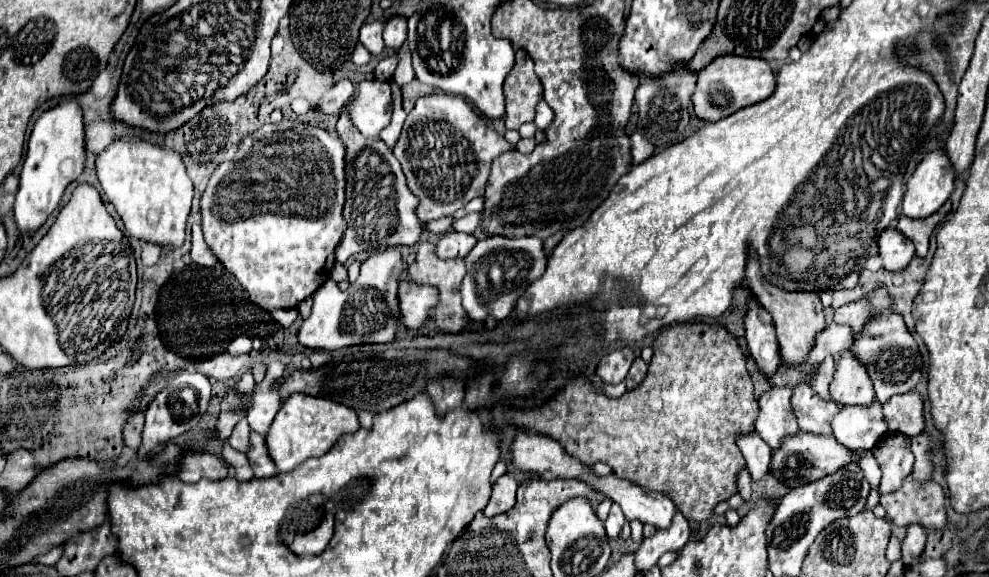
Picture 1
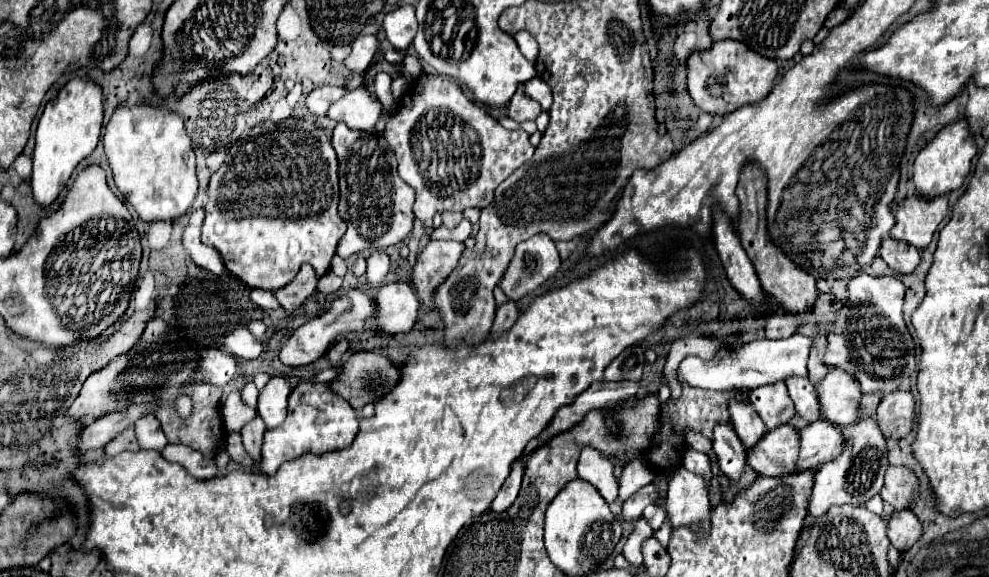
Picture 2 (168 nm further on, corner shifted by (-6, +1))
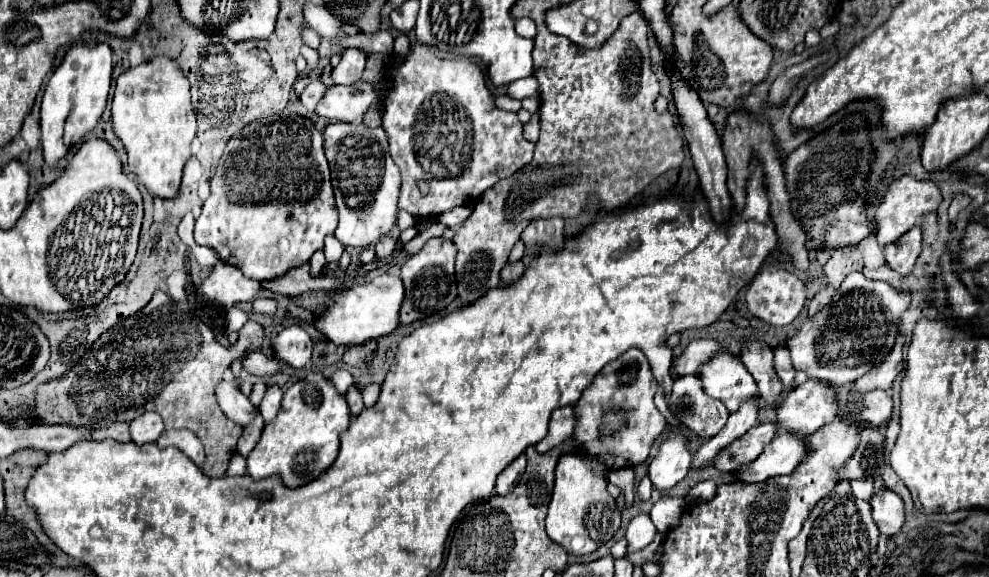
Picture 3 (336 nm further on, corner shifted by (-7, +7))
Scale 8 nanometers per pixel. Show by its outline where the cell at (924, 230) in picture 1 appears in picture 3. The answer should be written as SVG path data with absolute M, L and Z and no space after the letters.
M903 175L901 179L893 181L887 187L881 203L875 209L873 221L875 221L877 243L881 247L885 247L885 245L897 241L903 233L907 233L907 229L911 229L919 223L919 217L923 217L927 213L933 213L939 207L939 203L941 203L941 193L939 193L937 183L933 183L933 181L917 181L911 175Z

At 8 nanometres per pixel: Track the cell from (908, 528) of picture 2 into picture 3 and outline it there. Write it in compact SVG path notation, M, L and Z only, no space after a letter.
M881 489L869 499L869 505L871 505L873 521L877 523L877 527L883 535L891 537L903 527L905 509L903 509L903 501L897 493L893 493L889 489Z

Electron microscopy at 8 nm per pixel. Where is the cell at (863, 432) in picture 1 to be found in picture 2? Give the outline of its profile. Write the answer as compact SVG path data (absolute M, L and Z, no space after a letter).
M818 419L802 429L802 453L798 457L798 471L816 469L818 465L836 459L846 447L842 425Z

